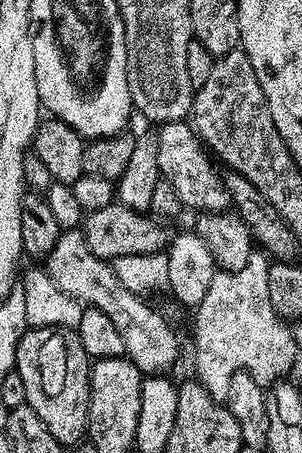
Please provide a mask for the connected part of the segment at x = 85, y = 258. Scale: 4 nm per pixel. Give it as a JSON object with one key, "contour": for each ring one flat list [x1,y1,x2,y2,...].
{"contour":[[81,228,62,232,56,247,44,258,44,270,57,287,72,296,83,306,98,308,112,319,123,337,125,356,144,375,166,375,178,361,178,337,174,329,139,294,120,283,109,261,92,255]]}

